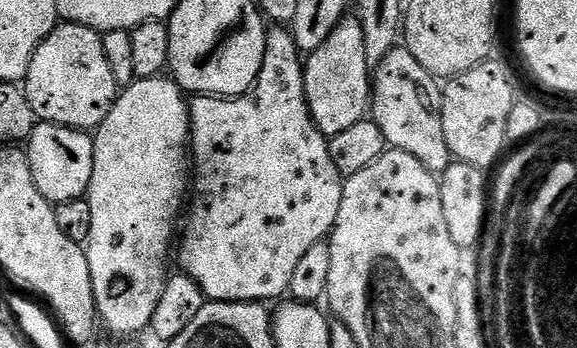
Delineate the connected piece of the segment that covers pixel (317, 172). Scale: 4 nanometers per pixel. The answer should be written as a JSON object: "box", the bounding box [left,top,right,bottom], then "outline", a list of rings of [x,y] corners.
{"box":[179,26,343,302],"outline":[[[273,26],[265,33],[265,57],[263,66],[256,84],[243,96],[222,98],[219,96],[194,95],[189,100],[189,139],[191,141],[191,199],[187,204],[187,215],[183,220],[185,233],[180,233],[179,248],[181,244],[181,268],[184,275],[192,278],[201,288],[201,293],[210,301],[223,302],[258,302],[276,301],[284,297],[289,291],[291,274],[295,274],[295,266],[299,266],[303,254],[311,250],[311,246],[322,243],[333,231],[335,218],[339,218],[339,202],[343,198],[341,185],[343,177],[339,170],[335,170],[335,162],[331,162],[331,150],[328,139],[315,126],[307,106],[305,93],[305,65],[303,53],[298,48],[292,31],[285,26]]]}

